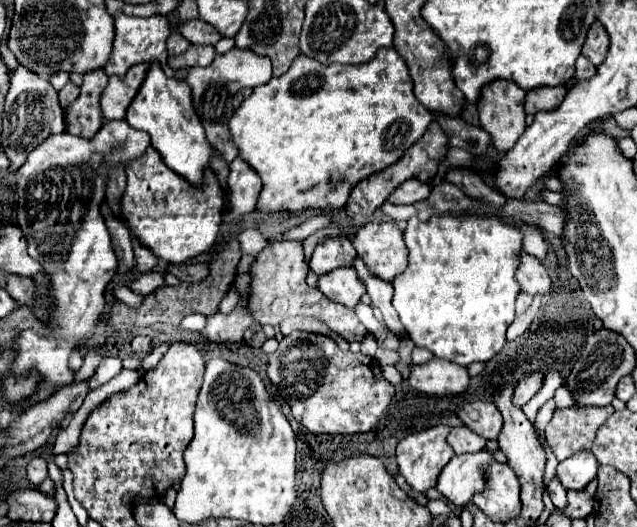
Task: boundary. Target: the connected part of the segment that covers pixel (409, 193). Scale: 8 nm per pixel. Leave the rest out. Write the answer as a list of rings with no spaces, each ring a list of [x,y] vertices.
[[[410,179],[410,181],[404,181],[398,189],[394,189],[394,193],[388,197],[388,201],[394,205],[410,205],[410,203],[418,203],[418,201],[426,199],[428,193],[430,193],[430,185]]]

